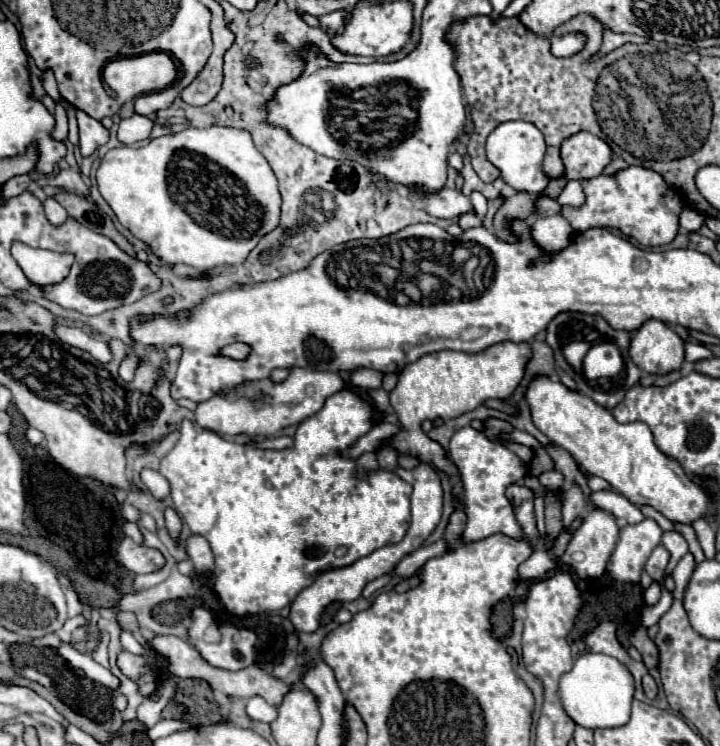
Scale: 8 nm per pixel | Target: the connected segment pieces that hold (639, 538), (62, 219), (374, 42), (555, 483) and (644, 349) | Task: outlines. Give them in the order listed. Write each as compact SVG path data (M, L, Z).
M644 519L636 525L620 529L620 539L610 555L608 573L618 583L638 583L640 569L650 557L652 549L660 543L662 529L654 519Z
M48 197L44 201L44 211L46 211L46 219L52 225L56 225L56 227L60 227L62 223L66 223L66 219L68 219L68 213L64 211L64 207L58 201L54 201L52 197Z
M362 1L354 7L352 17L344 27L344 33L332 39L332 45L336 45L342 53L384 57L392 51L398 51L408 41L410 29L412 29L412 3L410 1L394 1L394 3L384 3L384 5Z
M552 469L552 471L544 471L540 477L540 483L542 483L542 487L548 491L548 489L558 489L558 487L562 487L562 483L564 483L564 475L558 471L558 469Z
M646 321L632 337L632 361L650 375L678 371L684 361L684 341L662 321Z

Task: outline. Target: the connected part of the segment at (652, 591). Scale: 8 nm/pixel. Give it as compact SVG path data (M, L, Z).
M652 581L652 585L648 589L644 589L644 601L648 605L654 605L662 595L662 585L658 581Z

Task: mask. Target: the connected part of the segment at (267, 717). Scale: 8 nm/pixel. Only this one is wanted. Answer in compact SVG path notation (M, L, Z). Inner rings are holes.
M252 697L246 701L246 713L256 719L256 721L264 721L264 723L272 723L276 719L276 707L268 705L262 697Z

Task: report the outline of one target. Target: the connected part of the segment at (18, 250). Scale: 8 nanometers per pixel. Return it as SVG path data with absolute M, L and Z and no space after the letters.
M20 241L12 243L12 257L20 265L20 269L24 271L26 279L30 283L34 283L36 287L62 283L68 277L70 267L74 263L72 253L34 249L34 247L28 247Z

